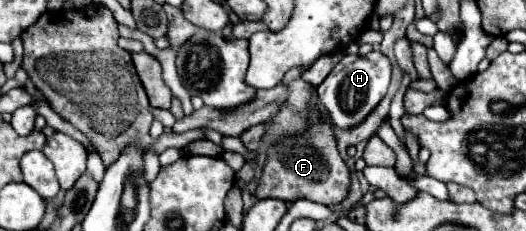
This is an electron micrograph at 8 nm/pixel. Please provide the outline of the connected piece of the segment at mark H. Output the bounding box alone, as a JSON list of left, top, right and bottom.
[317,52,391,128]

